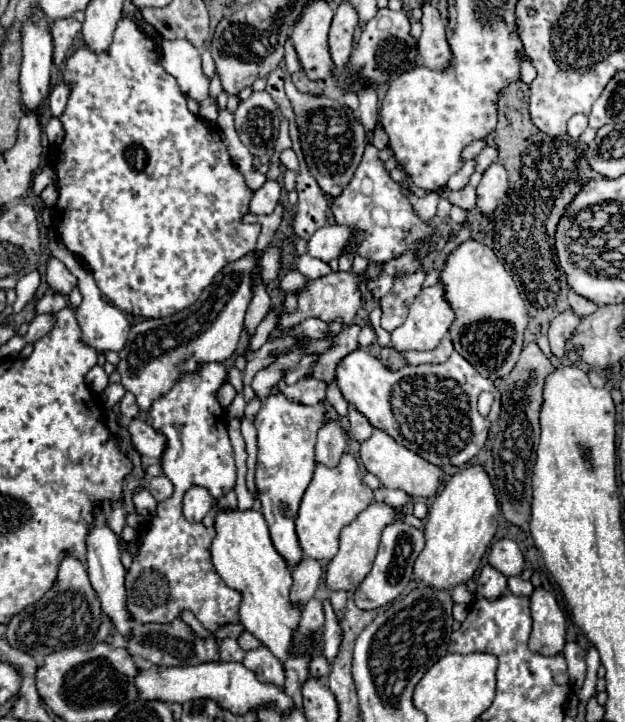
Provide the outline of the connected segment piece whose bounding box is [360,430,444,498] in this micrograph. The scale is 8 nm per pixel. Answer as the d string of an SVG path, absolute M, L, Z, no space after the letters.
M374 430L370 440L366 440L360 448L362 464L368 472L380 478L384 488L398 488L414 498L432 498L438 492L438 486L442 482L442 468L436 464L430 464L428 460L420 458L416 452L410 452L408 448L394 442L386 432Z

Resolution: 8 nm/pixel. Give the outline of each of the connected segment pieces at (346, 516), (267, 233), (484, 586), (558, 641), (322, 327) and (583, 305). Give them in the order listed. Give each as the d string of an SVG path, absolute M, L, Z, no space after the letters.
M344 454L336 468L326 468L318 464L296 518L296 534L304 556L320 562L330 562L338 552L340 530L348 526L372 500L374 492L362 482L358 464L350 454Z
M278 204L276 210L270 214L270 216L256 216L254 214L247 214L242 219L244 223L258 223L262 226L262 232L260 232L260 238L258 238L258 244L256 244L256 250L262 252L274 238L274 232L276 228L280 226L280 220L282 220L282 212L284 212L284 206Z
M486 564L478 578L478 592L486 600L496 600L496 598L504 596L506 588L508 588L508 578L504 574L500 574L496 568L492 568L490 564Z
M536 588L530 596L532 610L532 634L530 634L530 650L542 656L558 656L564 652L564 636L566 636L566 618L556 604L556 598L544 590Z
M306 318L304 322L300 322L296 326L296 336L298 338L326 338L326 330L328 330L328 322L322 322L320 318Z
M570 292L570 294L568 294L568 304L572 306L572 310L574 310L578 316L588 316L588 314L596 312L596 308L598 308L592 300L588 300L588 298L584 298L584 296L576 294L576 292Z

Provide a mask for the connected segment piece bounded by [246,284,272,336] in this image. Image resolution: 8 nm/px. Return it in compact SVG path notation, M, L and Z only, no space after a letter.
M256 284L254 286L254 298L252 298L252 302L248 306L248 312L246 312L246 332L250 336L254 336L258 324L270 312L270 306L272 306L272 302L270 302L268 292L260 284Z

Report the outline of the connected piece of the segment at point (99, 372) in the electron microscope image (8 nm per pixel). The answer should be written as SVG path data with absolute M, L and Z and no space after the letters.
M100 366L92 368L92 372L88 372L88 386L90 386L94 392L102 394L104 388L108 386L108 374L106 374Z

